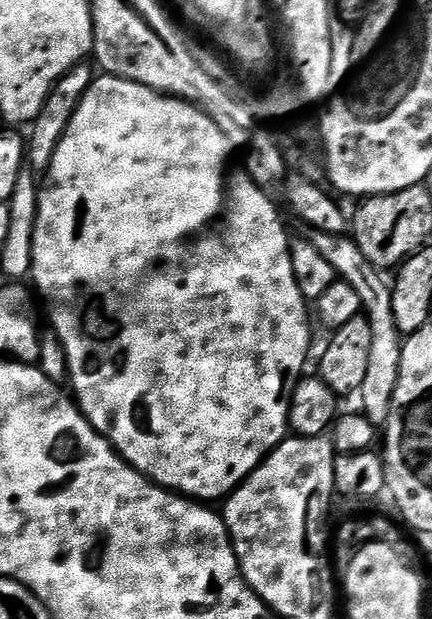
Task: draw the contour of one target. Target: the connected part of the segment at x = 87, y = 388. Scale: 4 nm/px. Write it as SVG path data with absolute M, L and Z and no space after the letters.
M103 74L96 77L90 88L85 92L81 104L77 104L77 112L73 112L73 120L69 120L69 128L65 128L65 136L61 136L61 144L57 144L57 152L53 152L51 167L45 172L47 183L42 183L39 192L39 211L35 221L33 232L33 268L31 269L30 281L35 282L34 289L43 293L47 306L51 309L51 322L55 325L54 333L67 353L67 372L69 386L73 391L73 397L79 410L93 424L93 428L102 438L107 439L118 450L119 455L131 465L137 472L141 472L159 486L185 498L198 500L203 504L215 504L226 499L232 494L251 473L279 446L284 438L288 437L291 421L289 420L289 408L291 397L299 379L304 377L307 366L307 357L311 354L311 322L307 319L308 299L304 298L301 288L297 288L297 276L293 276L293 264L291 263L291 242L287 238L287 230L283 227L283 218L279 210L274 206L272 195L267 194L249 175L242 169L235 170L227 178L227 165L231 162L233 147L230 140L213 124L213 120L207 113L194 106L191 102L185 102L182 98L173 98L169 94L158 94L157 91L147 86L137 84L133 80L115 78L111 74Z

